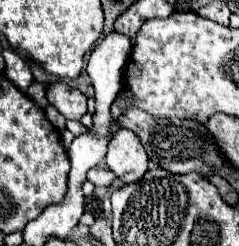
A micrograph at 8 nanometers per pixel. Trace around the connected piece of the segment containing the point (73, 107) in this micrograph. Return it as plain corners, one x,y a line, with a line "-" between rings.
61,81
47,83
45,97
53,107
59,109
65,119
79,119
87,111
87,97
79,89
69,87

